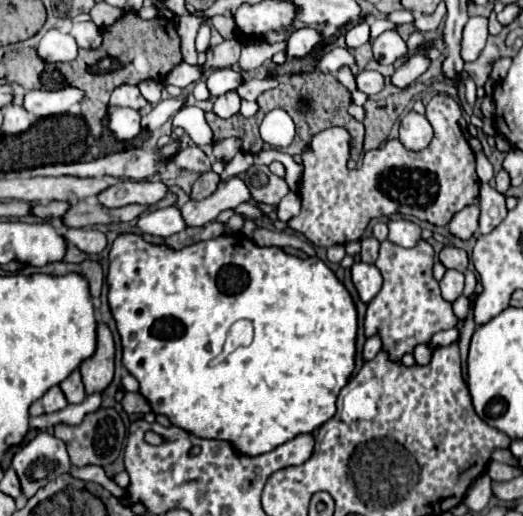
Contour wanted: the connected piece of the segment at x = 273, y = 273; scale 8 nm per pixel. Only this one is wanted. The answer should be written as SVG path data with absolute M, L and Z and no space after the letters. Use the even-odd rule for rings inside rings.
M119 234L117 240L111 246L109 252L109 274L107 274L107 284L109 284L109 304L113 318L117 322L117 330L121 336L123 344L123 364L125 368L137 378L139 382L139 392L147 398L151 404L153 412L165 414L173 426L179 426L199 438L217 438L217 440L227 440L233 444L237 454L241 456L261 456L271 452L273 448L285 444L287 440L295 438L297 434L311 434L317 428L321 428L327 420L333 418L335 414L335 400L339 390L349 382L353 370L355 370L355 340L357 340L357 308L347 292L347 288L337 280L337 276L321 262L317 256L313 258L297 258L281 248L261 248L253 244L245 234L229 234L229 236L219 236L207 242L197 242L191 244L183 250L171 250L161 244L149 244L137 234ZM247 318L255 326L255 338L249 344L249 348L237 348L237 354L229 354L225 364L211 364L223 350L223 344L227 340L229 328L235 320Z

